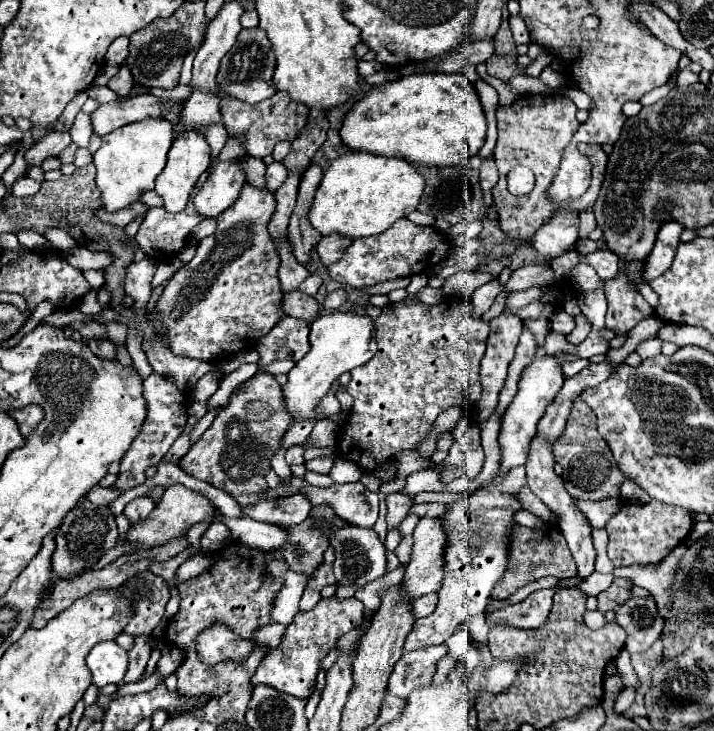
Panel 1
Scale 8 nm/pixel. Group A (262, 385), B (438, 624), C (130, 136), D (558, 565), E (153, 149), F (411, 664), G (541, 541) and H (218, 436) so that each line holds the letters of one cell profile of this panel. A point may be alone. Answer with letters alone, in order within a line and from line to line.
A H
B
C E
D G
F

